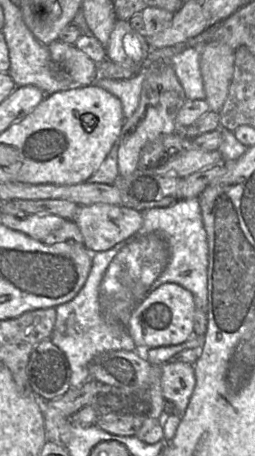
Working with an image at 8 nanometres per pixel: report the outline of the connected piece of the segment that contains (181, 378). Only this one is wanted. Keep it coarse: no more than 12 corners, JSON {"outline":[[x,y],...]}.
{"outline":[[194,364],[162,365],[163,397],[178,415],[195,384]]}

